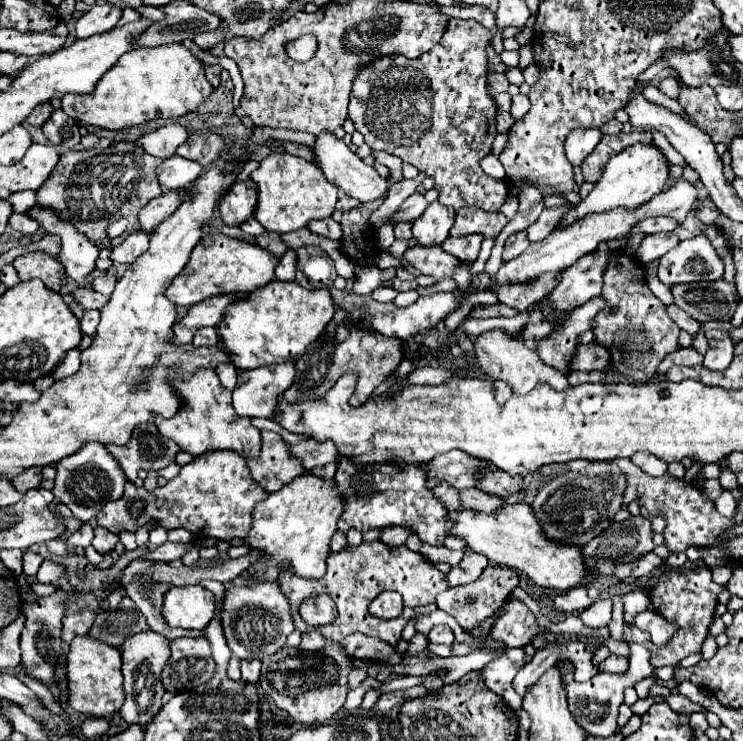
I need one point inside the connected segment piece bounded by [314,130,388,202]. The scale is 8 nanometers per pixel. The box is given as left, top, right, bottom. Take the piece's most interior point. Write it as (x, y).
(342, 167)

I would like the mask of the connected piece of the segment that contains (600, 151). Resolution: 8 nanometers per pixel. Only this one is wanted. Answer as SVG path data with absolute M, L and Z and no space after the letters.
M604 136L600 140L600 144L596 146L596 152L592 152L592 156L588 156L588 160L584 160L584 164L580 166L586 182L596 182L602 176L602 170L610 158L610 146L608 144L612 138L614 136Z

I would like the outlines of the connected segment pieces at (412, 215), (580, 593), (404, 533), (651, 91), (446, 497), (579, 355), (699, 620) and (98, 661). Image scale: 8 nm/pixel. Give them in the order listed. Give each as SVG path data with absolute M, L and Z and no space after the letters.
M414 192L414 194L398 208L398 212L394 214L394 220L396 220L396 222L402 222L402 220L414 222L426 208L428 208L428 202L426 202L424 194Z
M572 588L554 598L554 606L560 612L582 612L590 604L592 604L592 600L588 598L586 588Z
M386 526L382 532L380 532L380 540L388 546L402 546L406 544L408 536L414 534L410 528L406 526Z
M648 84L648 86L644 86L644 88L640 88L640 94L644 96L644 98L648 98L650 102L654 102L654 104L660 104L660 106L666 106L668 110L672 110L672 112L676 112L676 114L684 114L684 110L682 110L682 106L676 102L676 100L672 100L672 98L668 98L666 94L662 94L656 86L652 86L652 84Z
M440 482L436 488L432 488L432 492L436 492L436 496L440 496L440 500L444 500L444 504L448 504L450 510L462 510L460 490L456 490L452 484Z
M592 342L592 344L578 344L576 346L576 356L570 360L568 364L568 370L574 372L574 370L602 370L608 366L608 350L602 350L600 344Z
M698 564L698 566L684 566L684 568L672 568L666 570L658 584L652 588L650 592L650 600L654 604L654 610L658 614L662 614L668 622L674 622L676 626L680 626L678 634L670 640L670 644L666 644L664 648L656 648L650 640L648 634L638 630L638 628L624 628L624 640L626 642L640 642L648 652L650 652L650 664L654 668L660 666L678 666L680 660L684 660L686 656L694 654L700 650L706 634L708 634L708 626L712 622L716 604L718 604L718 594L724 588L716 582L712 582L712 572L706 564Z
M78 636L70 644L70 652L66 658L66 678L68 678L68 704L88 716L110 716L120 710L124 704L124 690L122 690L122 654L118 648L98 642L90 636Z

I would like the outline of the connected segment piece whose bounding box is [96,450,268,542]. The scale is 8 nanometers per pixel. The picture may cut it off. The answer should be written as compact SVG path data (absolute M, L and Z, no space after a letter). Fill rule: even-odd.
M208 450L202 456L196 456L190 464L182 466L180 474L172 478L164 488L156 488L148 492L144 488L136 488L132 482L126 484L124 496L106 504L96 514L96 524L120 534L122 530L136 532L150 520L158 520L158 526L166 530L186 528L196 536L216 536L220 540L244 540L252 526L254 504L266 498L268 492L252 480L246 460L232 450ZM136 502L144 502L144 510L140 514L132 514L132 506Z

